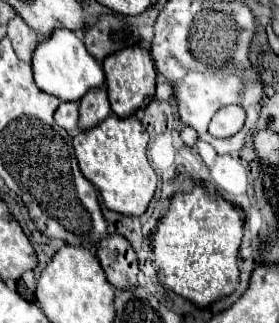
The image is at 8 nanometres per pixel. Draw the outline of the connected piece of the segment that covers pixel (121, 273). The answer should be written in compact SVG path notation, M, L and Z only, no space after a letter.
M107 236L97 248L97 258L107 274L107 280L115 288L131 288L137 284L139 260L125 236Z

